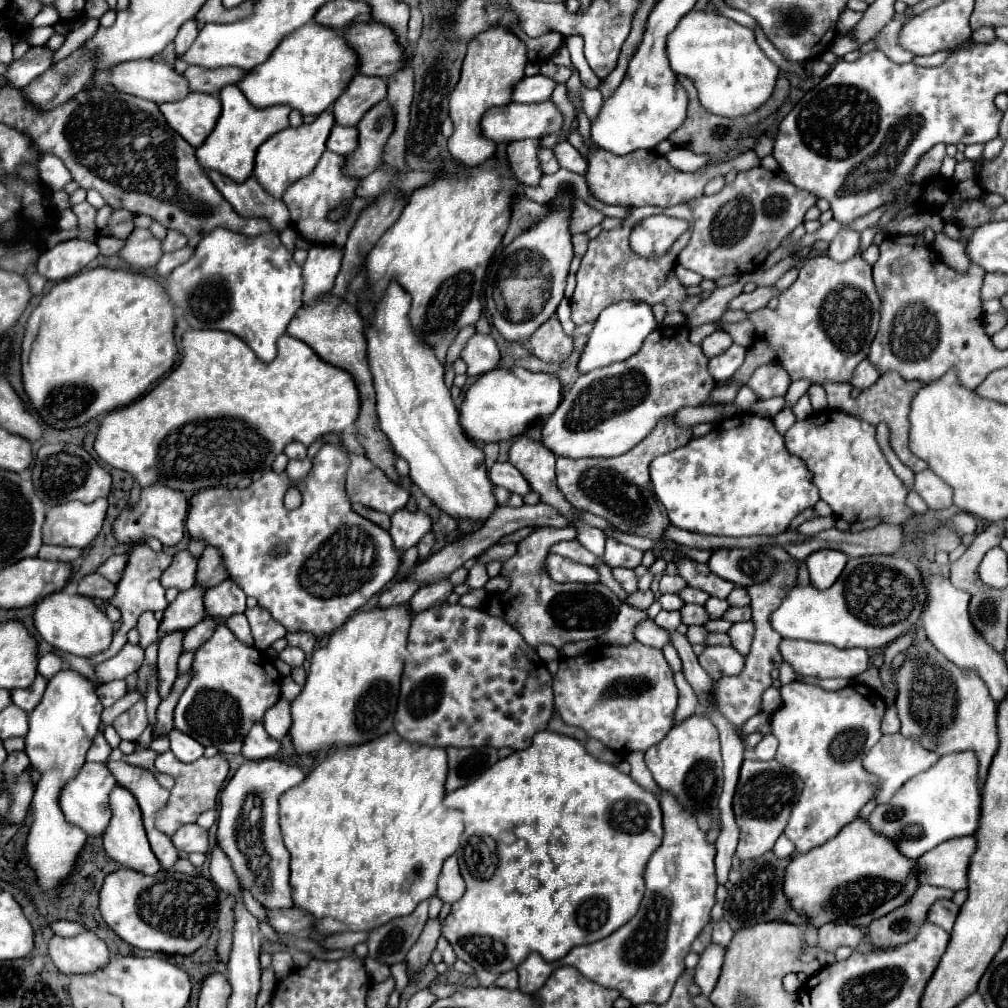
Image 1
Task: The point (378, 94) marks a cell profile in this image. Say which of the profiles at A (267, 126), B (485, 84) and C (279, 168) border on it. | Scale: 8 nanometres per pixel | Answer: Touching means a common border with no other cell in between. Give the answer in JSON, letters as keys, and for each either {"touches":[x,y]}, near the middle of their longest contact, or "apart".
{"A":"apart","B":"apart","C":{"touches":[333,115]}}

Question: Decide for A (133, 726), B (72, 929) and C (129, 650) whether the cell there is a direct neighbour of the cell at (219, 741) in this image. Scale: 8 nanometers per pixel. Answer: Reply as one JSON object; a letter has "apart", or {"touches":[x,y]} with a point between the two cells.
{"A":"apart","B":"apart","C":"apart"}

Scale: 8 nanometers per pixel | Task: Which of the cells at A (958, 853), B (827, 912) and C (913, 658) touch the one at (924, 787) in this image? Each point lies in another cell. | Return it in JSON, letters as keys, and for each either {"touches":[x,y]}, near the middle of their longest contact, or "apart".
{"A":{"touches":[942,842]},"B":{"touches":[890,841]},"C":{"touches":[976,762]}}

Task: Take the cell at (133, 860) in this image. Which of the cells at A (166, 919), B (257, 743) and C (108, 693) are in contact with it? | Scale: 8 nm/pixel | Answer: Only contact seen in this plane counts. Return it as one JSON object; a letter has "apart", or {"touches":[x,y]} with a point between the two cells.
{"A":{"touches":[140,872]},"B":"apart","C":"apart"}

